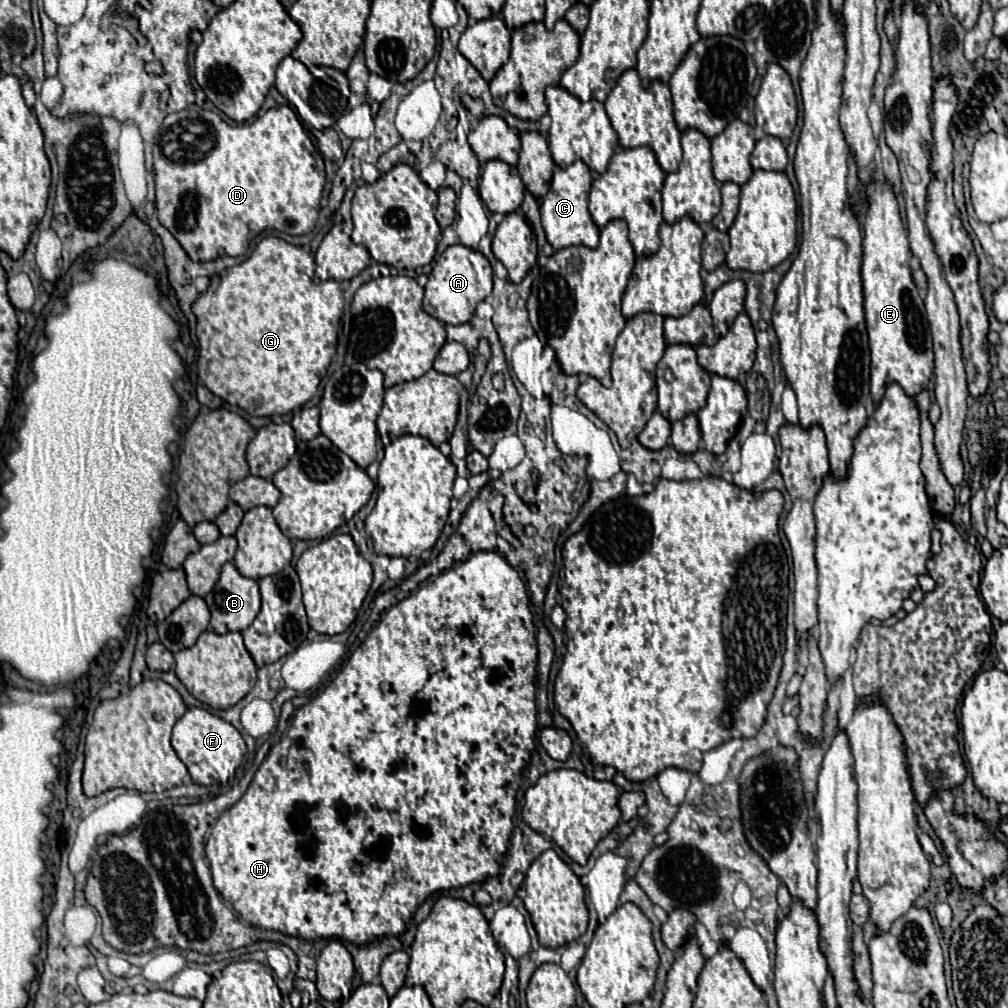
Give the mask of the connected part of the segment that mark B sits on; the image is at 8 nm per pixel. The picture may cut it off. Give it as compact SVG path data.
M232 562L222 566L222 574L216 582L216 586L212 588L210 594L206 594L206 604L210 608L212 620L210 626L216 634L226 634L226 632L242 632L246 630L252 620L256 618L256 614L260 612L260 590L258 590L258 582L244 578L236 566Z

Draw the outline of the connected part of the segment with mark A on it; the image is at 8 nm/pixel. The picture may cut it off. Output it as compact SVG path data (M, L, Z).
M454 244L448 246L434 262L424 290L426 292L422 300L422 309L430 316L438 318L444 324L466 324L474 316L478 302L482 302L492 292L493 270L490 262L478 250Z

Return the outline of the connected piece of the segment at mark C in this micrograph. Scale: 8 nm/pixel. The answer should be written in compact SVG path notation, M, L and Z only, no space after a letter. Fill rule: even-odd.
M576 160L574 164L566 166L566 168L554 170L552 186L540 204L542 226L544 226L546 238L554 250L562 250L562 248L570 248L570 246L588 246L588 248L598 246L600 230L592 222L590 212L588 212L590 184L592 184L592 174L582 160Z

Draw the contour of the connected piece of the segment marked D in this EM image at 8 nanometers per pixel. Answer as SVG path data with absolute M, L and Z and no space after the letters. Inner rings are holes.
M196 104L190 106L184 112L168 114L164 124L162 124L162 128L160 128L160 134L154 138L154 174L156 174L156 208L158 208L158 218L176 236L176 240L180 240L180 246L196 262L214 260L218 256L242 256L248 250L248 236L256 236L256 234L260 234L262 230L268 230L268 228L286 232L290 236L308 234L314 228L316 220L318 220L320 196L322 196L322 190L324 190L324 184L326 184L326 172L324 172L322 156L314 148L314 144L308 138L302 122L298 120L298 116L294 114L294 110L290 106L270 108L264 116L258 116L254 122L242 124L242 126L230 126L218 114L214 114L210 110L202 110Z

